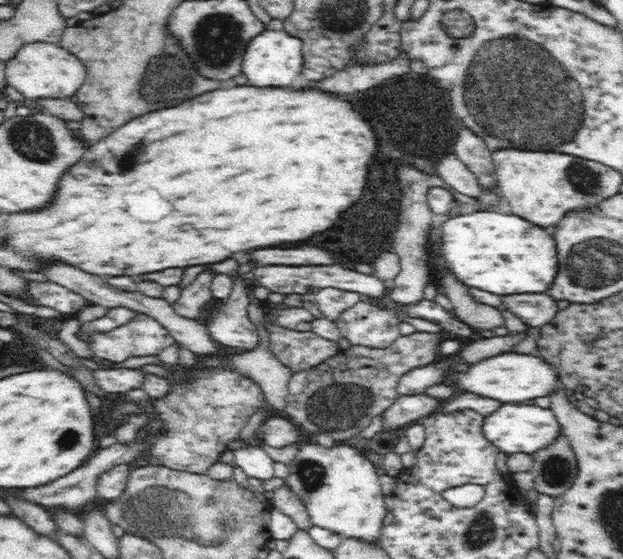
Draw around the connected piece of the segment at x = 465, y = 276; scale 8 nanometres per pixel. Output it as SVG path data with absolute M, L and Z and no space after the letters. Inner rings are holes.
M495 211L470 212L442 220L439 251L445 259L445 265L449 267L447 273L453 273L459 282L497 295L547 293L547 289L553 285L553 279L557 275L557 247L553 243L553 237L547 231L541 231L541 227L525 223L525 219L518 215L503 215Z

